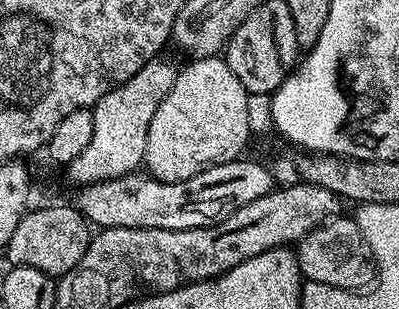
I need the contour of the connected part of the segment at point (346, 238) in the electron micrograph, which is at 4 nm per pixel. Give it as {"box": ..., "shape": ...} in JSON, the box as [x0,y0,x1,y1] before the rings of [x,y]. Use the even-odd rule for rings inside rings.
{"box":[297,215,375,291],"shape":[[[351,215],[333,217],[324,225],[318,225],[313,231],[309,231],[309,235],[297,242],[297,256],[299,272],[308,282],[317,285],[359,291],[375,277],[374,264],[370,261],[363,233]]]}

